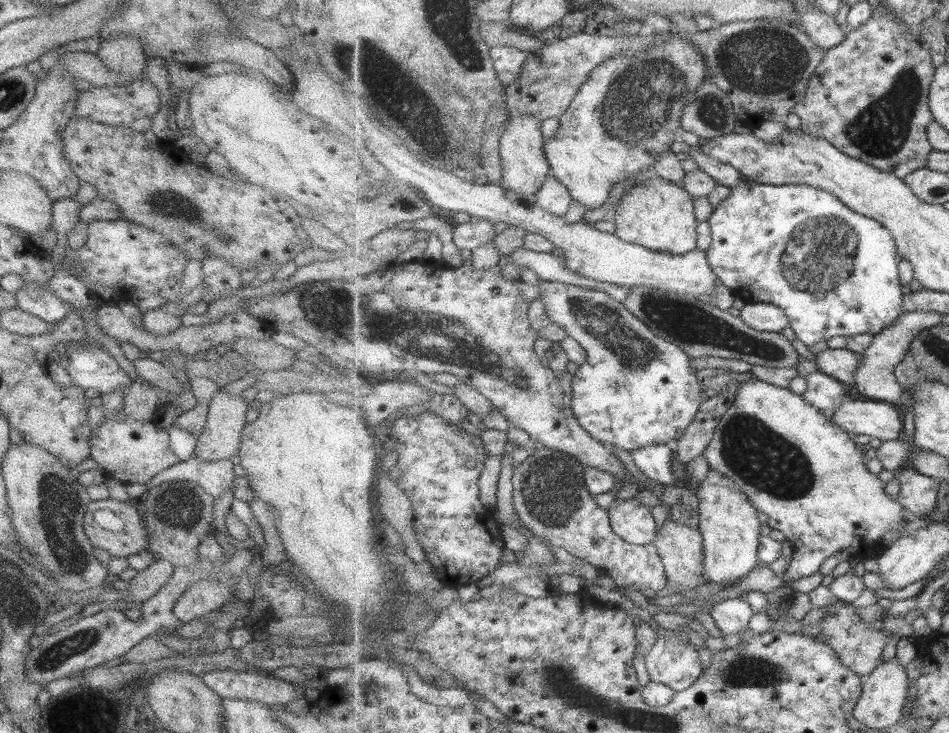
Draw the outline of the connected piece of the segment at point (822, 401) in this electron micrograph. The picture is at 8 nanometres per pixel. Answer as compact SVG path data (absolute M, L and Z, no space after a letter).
M821 370L809 373L806 377L807 389L802 394L812 406L821 409L824 413L831 414L841 406L845 398L843 383Z

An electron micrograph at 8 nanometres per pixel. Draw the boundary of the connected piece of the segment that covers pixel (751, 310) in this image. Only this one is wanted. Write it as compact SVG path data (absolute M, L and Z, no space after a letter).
M746 303L740 310L740 317L755 330L780 333L790 326L785 310L774 304Z

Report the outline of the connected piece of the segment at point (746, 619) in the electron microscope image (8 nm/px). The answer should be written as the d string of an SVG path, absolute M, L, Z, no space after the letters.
M729 598L713 607L711 616L721 636L744 632L753 618L754 610L747 599Z

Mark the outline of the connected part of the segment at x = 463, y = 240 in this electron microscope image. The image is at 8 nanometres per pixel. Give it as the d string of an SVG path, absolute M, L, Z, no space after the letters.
M471 216L463 224L455 224L454 242L461 249L469 251L494 242L497 234L495 223L489 219Z

